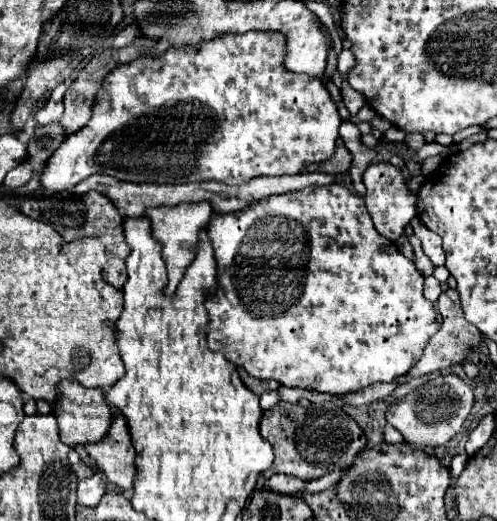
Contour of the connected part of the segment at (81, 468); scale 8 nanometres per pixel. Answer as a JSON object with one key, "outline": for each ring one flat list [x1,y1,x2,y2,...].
{"outline":[[71,452,71,466,73,466,73,470,75,470,75,474,79,476,79,478,87,478,87,476,91,476,93,474,93,470,77,456,77,452]]}

